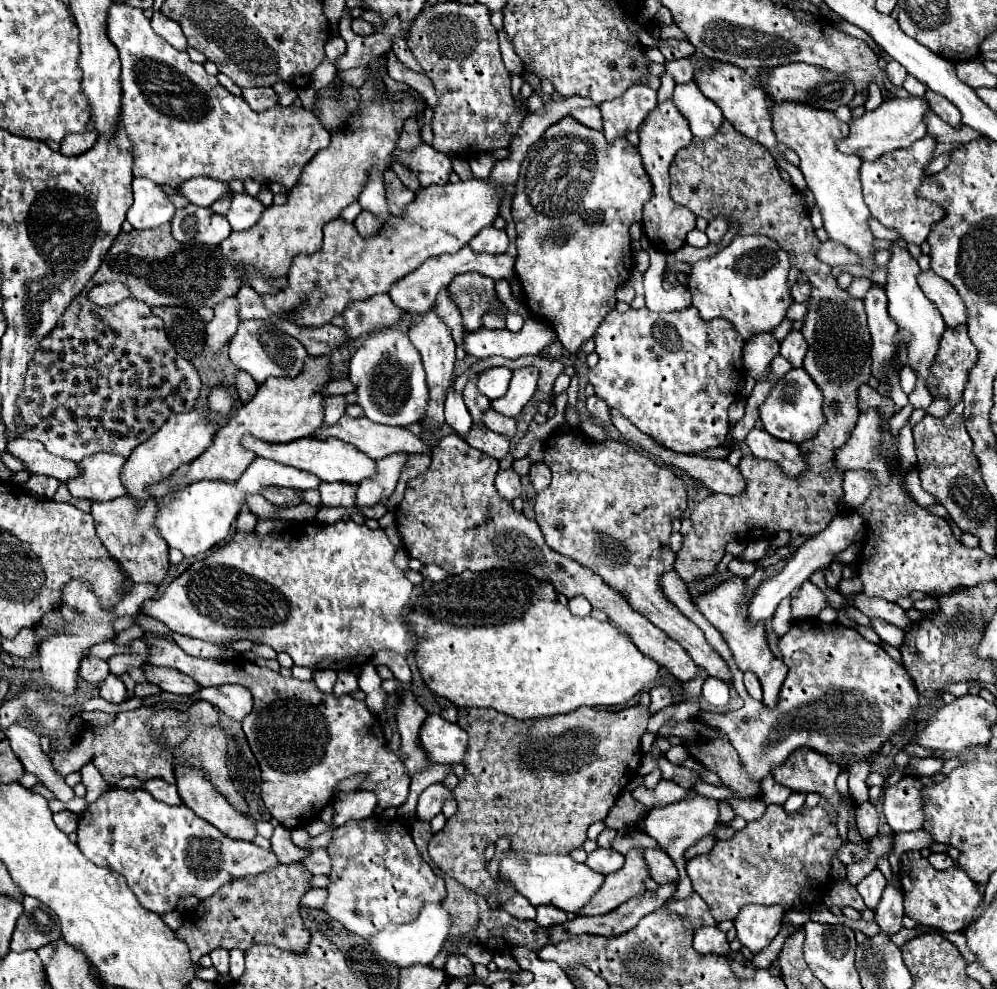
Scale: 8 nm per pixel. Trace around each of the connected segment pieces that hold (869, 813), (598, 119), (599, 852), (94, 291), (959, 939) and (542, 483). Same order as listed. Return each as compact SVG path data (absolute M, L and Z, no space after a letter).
M866 801L866 803L856 805L854 815L856 815L856 829L866 841L878 835L878 811L872 803Z
M588 107L588 109L576 109L570 113L578 123L590 127L590 129L596 129L596 131L602 131L602 115L600 115L600 109L598 107Z
M596 849L594 853L588 855L586 865L588 865L590 869L594 869L596 873L608 875L608 873L618 871L618 869L624 865L624 855L620 855L620 853L614 851L614 849Z
M104 283L104 285L94 285L88 291L88 297L96 305L108 307L108 305L120 303L122 299L128 299L130 297L130 291L128 291L128 287L124 287L124 283Z
M940 933L940 935L944 935L948 941L952 941L956 947L958 947L958 951L962 953L962 957L970 963L970 957L972 957L972 951L968 951L968 945L966 945L966 937L962 935L962 933Z
M534 463L530 467L528 477L530 477L530 483L536 489L536 493L540 493L542 489L546 489L550 485L550 469L546 463Z

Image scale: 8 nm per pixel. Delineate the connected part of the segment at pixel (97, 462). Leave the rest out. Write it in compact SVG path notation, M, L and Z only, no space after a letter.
M96 453L84 457L78 467L78 477L66 481L66 487L76 499L110 501L126 495L120 483L120 471L126 459L114 453Z

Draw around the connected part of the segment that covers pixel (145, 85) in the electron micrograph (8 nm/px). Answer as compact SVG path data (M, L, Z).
M112 3L108 11L108 37L116 45L122 61L122 123L134 143L134 171L154 183L178 187L192 177L210 177L218 181L252 177L260 185L280 183L292 189L304 165L320 149L330 145L330 135L320 127L320 119L304 107L272 107L256 113L242 97L228 93L216 77L208 75L204 65L190 61L186 51L172 49L150 27L142 9L126 3Z

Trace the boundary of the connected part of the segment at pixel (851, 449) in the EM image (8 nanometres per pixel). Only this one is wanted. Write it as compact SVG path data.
M862 411L858 415L856 427L848 441L836 449L834 463L840 473L852 469L868 469L876 473L880 486L885 486L890 481L888 467L884 459L880 459L880 411Z

